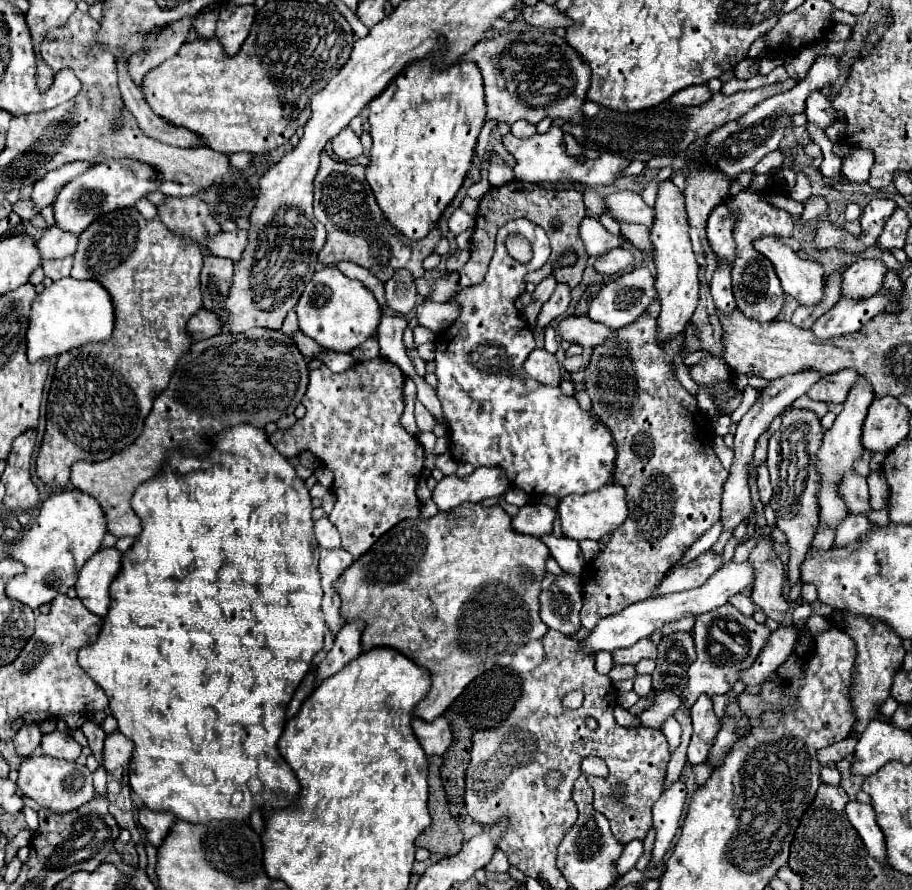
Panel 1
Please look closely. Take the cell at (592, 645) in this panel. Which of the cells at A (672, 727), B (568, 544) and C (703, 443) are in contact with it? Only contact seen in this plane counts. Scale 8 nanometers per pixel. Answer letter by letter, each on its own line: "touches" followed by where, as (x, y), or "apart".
A: apart
B: apart
C: touches (621, 610)

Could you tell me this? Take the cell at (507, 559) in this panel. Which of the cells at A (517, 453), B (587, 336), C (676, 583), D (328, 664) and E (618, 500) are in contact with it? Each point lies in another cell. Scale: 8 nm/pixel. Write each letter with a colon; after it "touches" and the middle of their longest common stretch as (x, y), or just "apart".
A: apart
B: apart
C: apart
D: touches (362, 631)
E: apart

